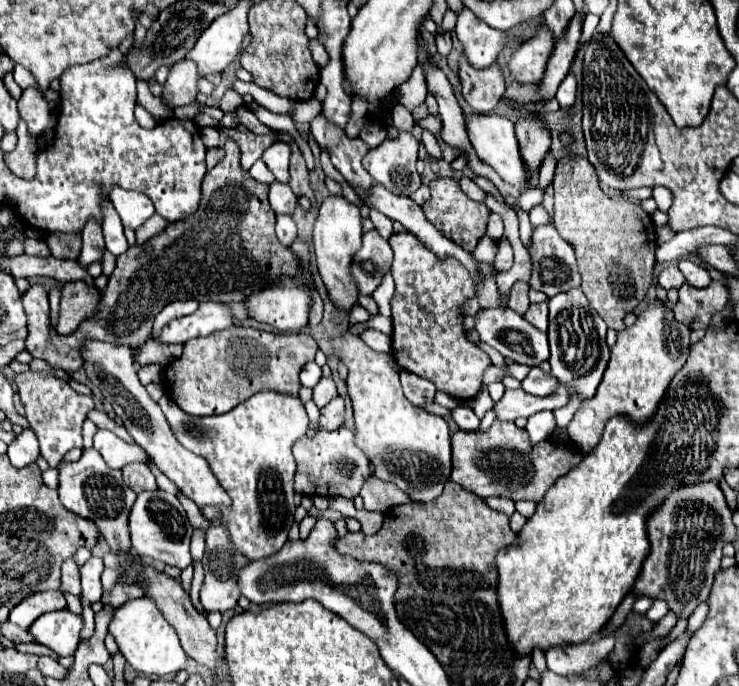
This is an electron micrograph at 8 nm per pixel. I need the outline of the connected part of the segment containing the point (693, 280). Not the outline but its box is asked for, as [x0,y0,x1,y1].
[679,264,711,288]

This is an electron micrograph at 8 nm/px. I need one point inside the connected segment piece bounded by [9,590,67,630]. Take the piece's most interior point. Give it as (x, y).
(24, 614)

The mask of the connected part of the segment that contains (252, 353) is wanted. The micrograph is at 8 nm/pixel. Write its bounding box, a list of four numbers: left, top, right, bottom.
[165,326,317,416]

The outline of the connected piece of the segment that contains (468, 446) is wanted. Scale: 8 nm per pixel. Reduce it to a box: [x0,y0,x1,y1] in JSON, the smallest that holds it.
[451,420,583,502]

